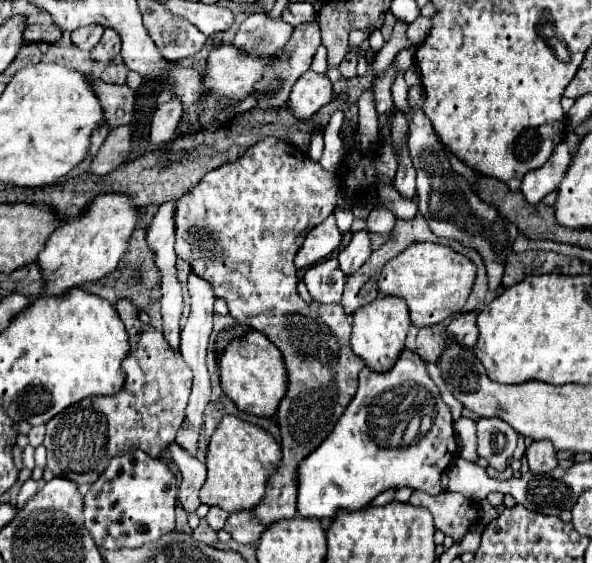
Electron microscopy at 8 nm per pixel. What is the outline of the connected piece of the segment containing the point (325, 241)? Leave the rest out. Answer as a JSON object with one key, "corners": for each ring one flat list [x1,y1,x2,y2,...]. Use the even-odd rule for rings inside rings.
{"corners":[[334,214,330,218,326,218,318,228,314,228,310,232,310,236,306,236,302,248,298,250,294,264,296,268,310,268,326,258,330,258,342,244,342,234,336,226]]}

